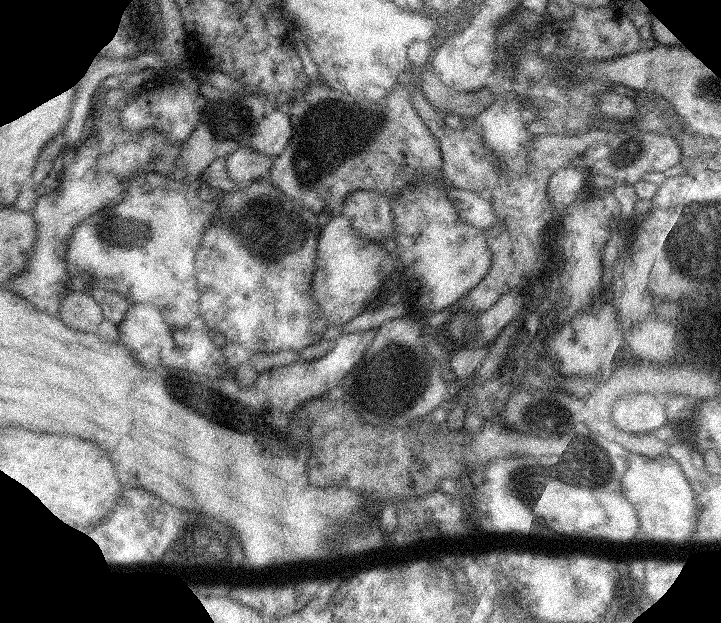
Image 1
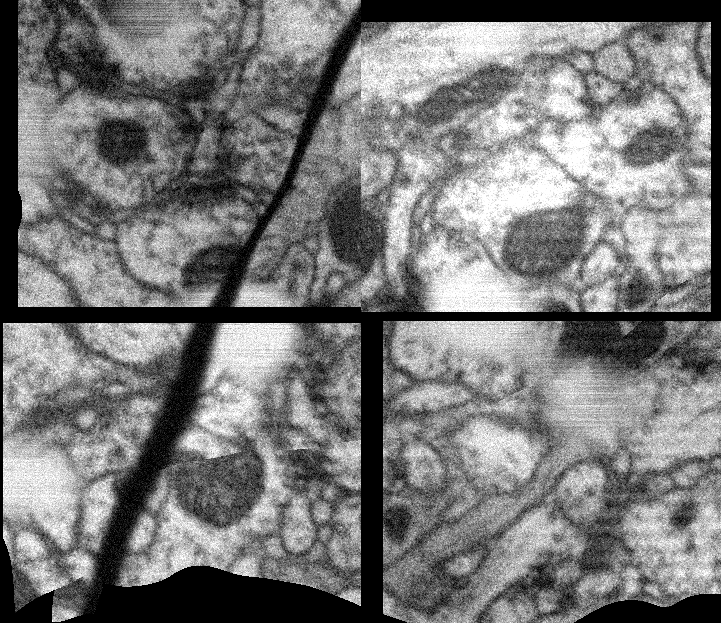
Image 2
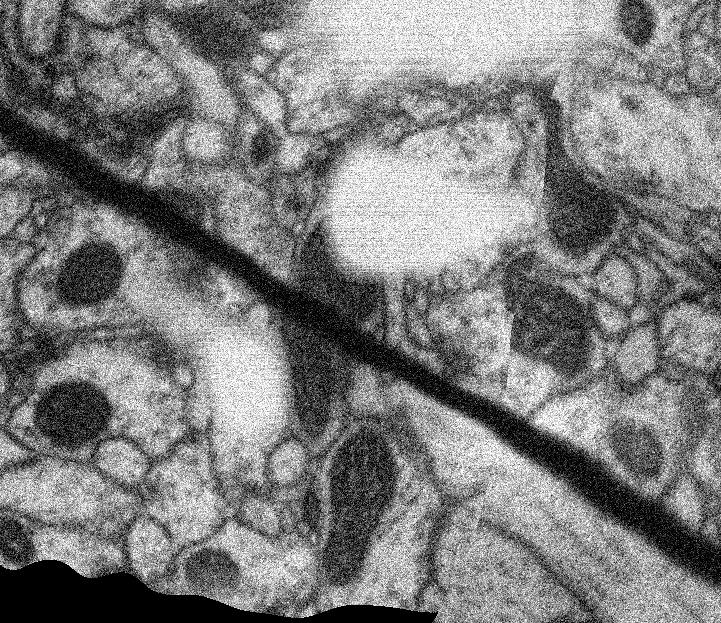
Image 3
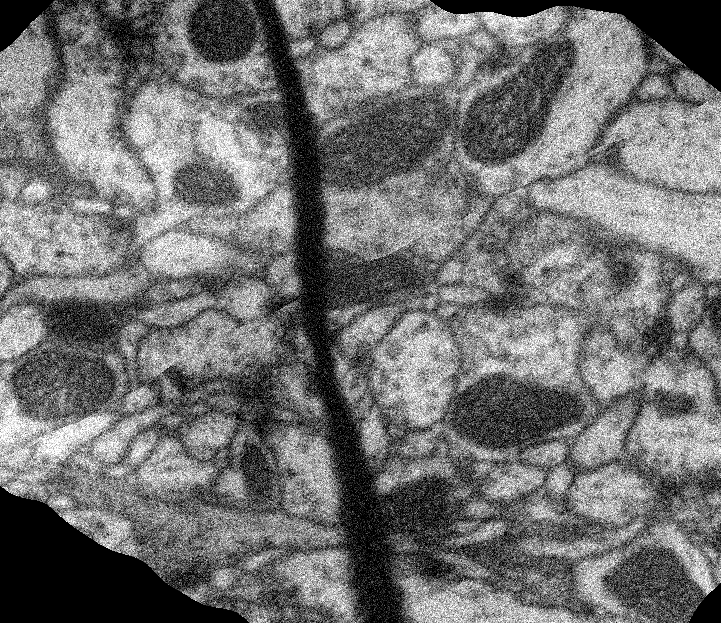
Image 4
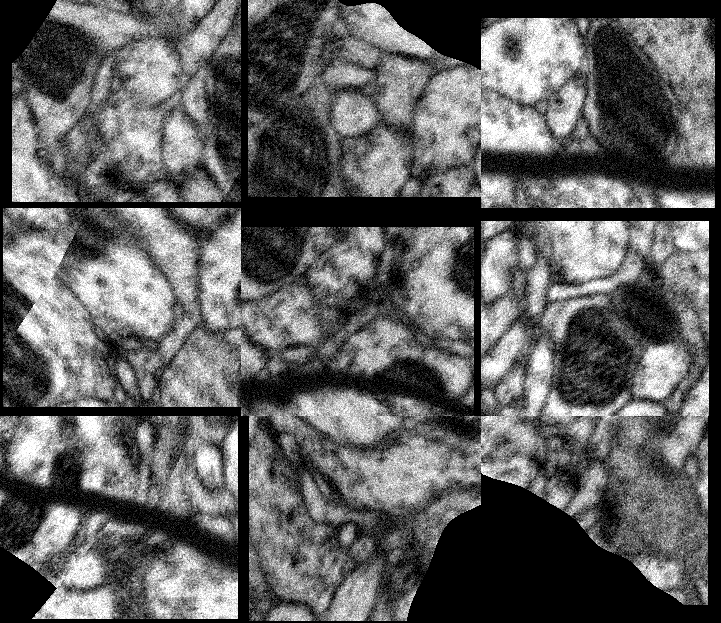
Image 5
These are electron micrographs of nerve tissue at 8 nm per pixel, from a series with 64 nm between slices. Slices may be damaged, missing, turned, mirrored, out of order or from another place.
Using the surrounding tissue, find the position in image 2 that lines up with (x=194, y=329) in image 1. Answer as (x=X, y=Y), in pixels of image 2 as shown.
(x=523, y=133)

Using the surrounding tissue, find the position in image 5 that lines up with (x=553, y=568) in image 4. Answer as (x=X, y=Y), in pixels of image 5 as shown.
(x=78, y=139)

